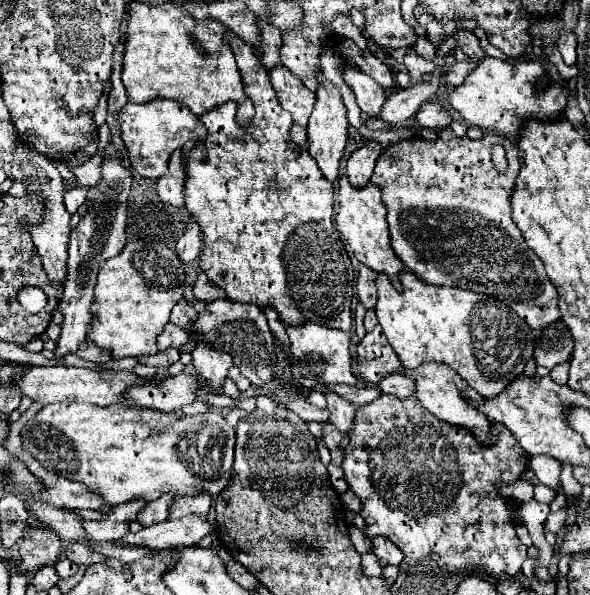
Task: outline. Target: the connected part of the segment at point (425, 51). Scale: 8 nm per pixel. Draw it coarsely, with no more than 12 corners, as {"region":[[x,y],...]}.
{"region":[[418,37],[414,49],[424,59],[436,57],[428,37]]}

